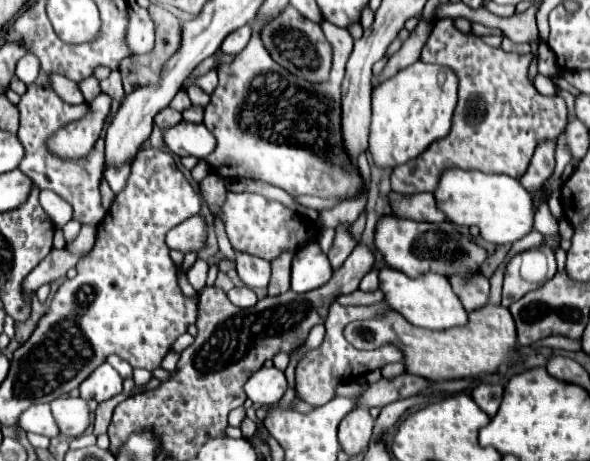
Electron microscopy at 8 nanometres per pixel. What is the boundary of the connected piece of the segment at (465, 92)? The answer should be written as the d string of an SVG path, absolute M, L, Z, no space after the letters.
M438 19L420 53L420 61L448 65L458 77L458 105L452 117L452 129L444 139L434 141L418 155L418 159L392 171L392 191L406 197L436 191L442 173L452 167L504 173L520 179L528 169L538 141L556 139L566 127L564 99L560 95L544 97L530 85L530 59L530 53L506 53L486 45L476 35L458 31L452 19Z

